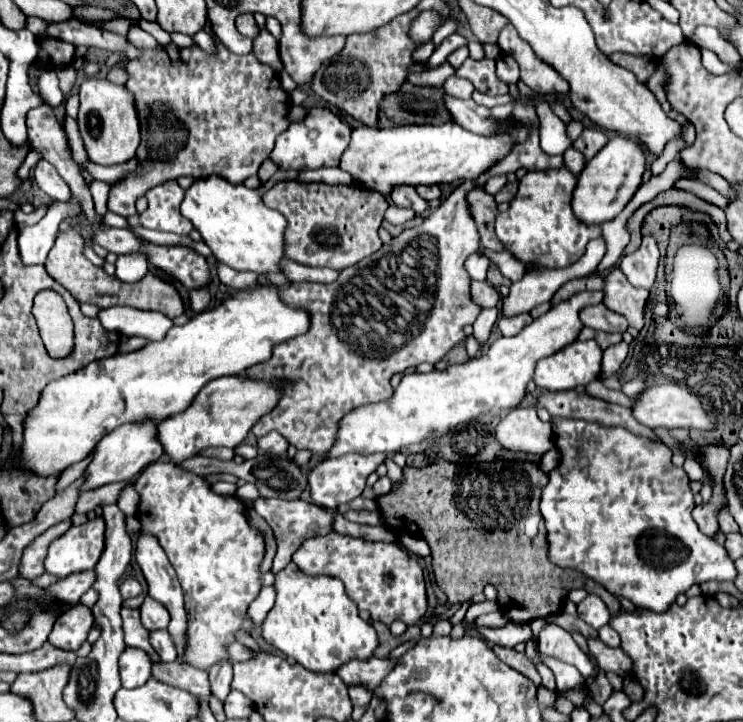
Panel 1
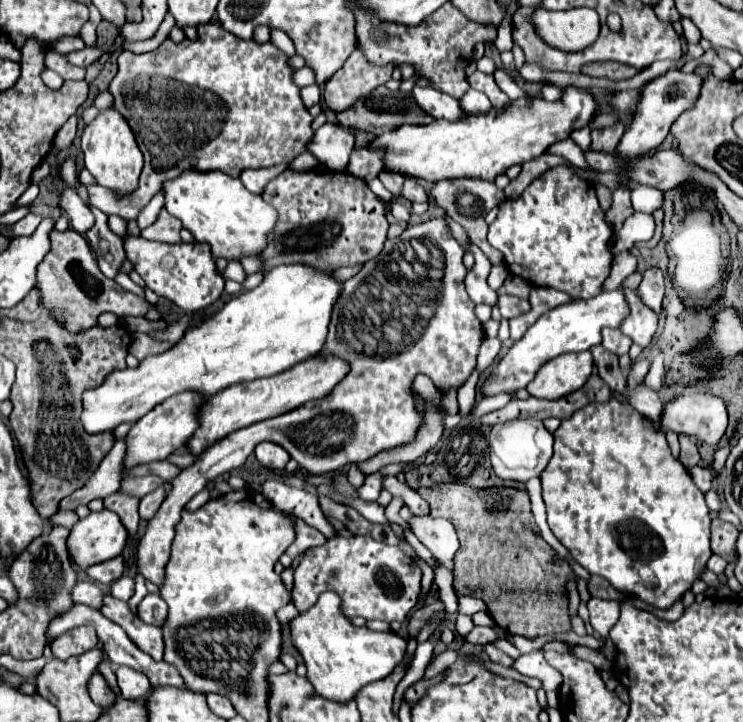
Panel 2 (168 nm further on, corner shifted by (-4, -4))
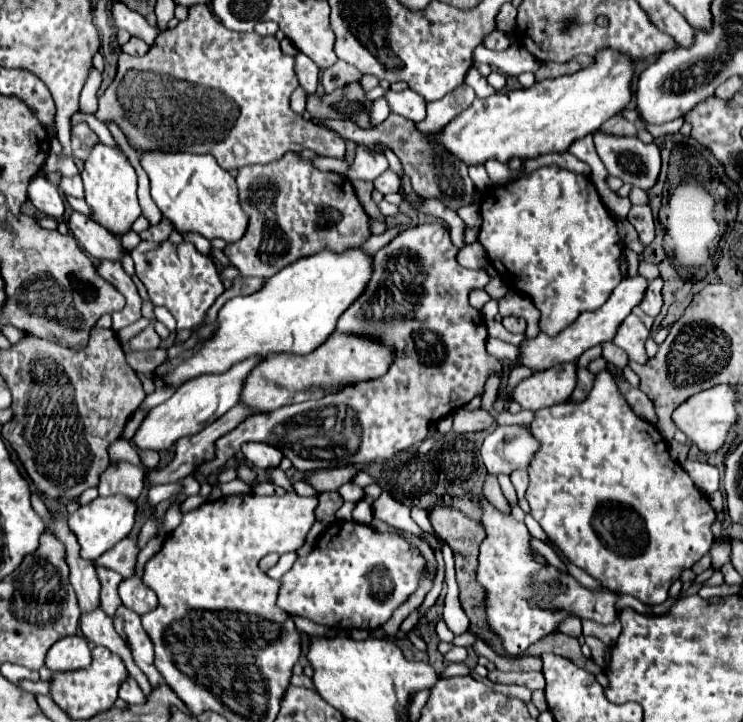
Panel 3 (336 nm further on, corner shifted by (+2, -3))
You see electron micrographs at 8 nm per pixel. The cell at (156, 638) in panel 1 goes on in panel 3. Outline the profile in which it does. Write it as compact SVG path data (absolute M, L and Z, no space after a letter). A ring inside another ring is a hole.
M121 605L115 615L115 629L121 635L121 639L127 643L127 647L133 653L135 663L139 665L139 669L149 677L149 683L155 687L161 683L161 675L153 665L153 643L149 641L149 635L145 633L143 625L141 625L141 617L137 613L133 613L131 609L125 609L125 605Z

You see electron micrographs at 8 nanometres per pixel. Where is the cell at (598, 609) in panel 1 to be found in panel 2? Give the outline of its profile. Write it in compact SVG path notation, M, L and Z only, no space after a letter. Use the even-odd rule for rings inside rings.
M591 598L589 600L589 614L591 614L591 624L593 630L599 632L603 638L609 634L609 630L617 624L619 620L619 602L617 600L601 600L601 598Z

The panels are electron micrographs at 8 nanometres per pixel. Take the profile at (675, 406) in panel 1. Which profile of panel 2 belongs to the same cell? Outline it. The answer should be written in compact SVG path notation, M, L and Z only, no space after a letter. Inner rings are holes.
M695 390L665 406L661 426L715 446L727 430L727 404L719 396Z

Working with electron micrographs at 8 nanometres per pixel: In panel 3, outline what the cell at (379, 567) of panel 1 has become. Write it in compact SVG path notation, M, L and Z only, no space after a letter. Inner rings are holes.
M335 521L307 557L299 557L281 577L277 605L289 615L303 615L327 627L381 627L417 589L425 561L405 539L377 533L355 521Z

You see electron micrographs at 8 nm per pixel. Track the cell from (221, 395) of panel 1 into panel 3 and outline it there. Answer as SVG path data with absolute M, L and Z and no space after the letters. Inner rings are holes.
M333 333L325 341L325 345L317 347L309 355L279 353L265 357L261 363L255 365L255 369L251 369L249 377L243 381L239 403L249 405L253 413L271 413L283 405L321 399L333 389L339 391L345 385L381 377L389 369L391 361L393 361L393 349L387 345L357 335Z

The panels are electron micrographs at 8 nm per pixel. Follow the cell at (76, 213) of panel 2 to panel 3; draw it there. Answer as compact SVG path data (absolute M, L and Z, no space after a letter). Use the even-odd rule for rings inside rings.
M73 211L69 215L69 229L71 233L75 235L77 243L91 255L95 257L97 261L101 259L113 259L113 261L119 261L121 259L121 243L117 237L113 237L105 227L97 225L91 217L79 213L79 211Z

